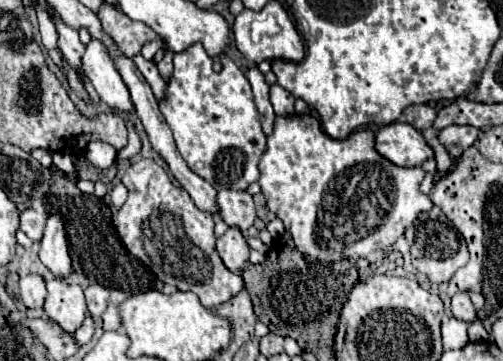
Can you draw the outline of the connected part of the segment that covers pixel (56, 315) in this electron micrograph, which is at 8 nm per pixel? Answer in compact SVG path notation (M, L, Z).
M51 278L47 280L47 292L49 296L45 300L45 314L59 322L63 330L75 332L87 312L81 286L71 286L61 278Z

